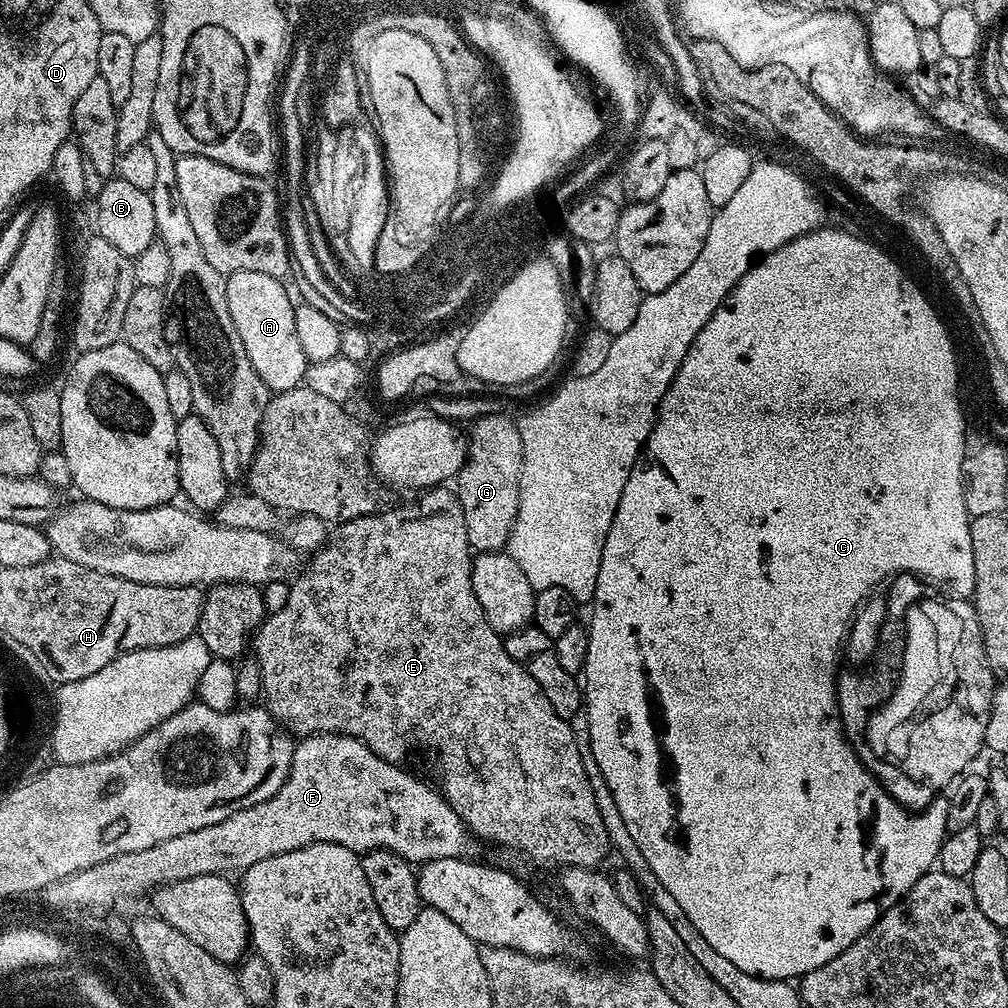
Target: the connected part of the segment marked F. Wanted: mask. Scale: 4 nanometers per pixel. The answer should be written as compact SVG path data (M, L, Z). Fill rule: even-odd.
M317 732L315 736L305 736L295 745L292 751L292 762L288 770L288 777L282 786L282 790L278 790L278 794L274 794L274 798L270 798L266 802L258 802L254 806L250 806L246 810L238 810L238 814L230 814L230 818L226 818L226 822L218 822L214 826L206 826L202 830L194 830L190 834L178 834L178 838L170 838L166 842L158 842L154 846L150 846L150 850L138 850L140 855L138 866L142 868L142 874L152 874L152 876L160 876L160 874L174 874L177 880L185 880L186 878L198 878L202 874L221 874L239 873L245 868L254 866L258 862L262 862L271 856L278 854L290 854L290 850L302 850L306 846L314 846L315 844L337 844L338 846L346 846L346 850L363 854L365 852L375 852L377 848L385 848L388 852L398 854L403 860L408 861L413 866L423 866L430 860L441 860L442 858L476 858L479 857L481 841L473 836L472 831L468 829L462 822L462 818L455 810L448 805L447 800L435 787L432 788L424 780L415 780L408 772L403 772L397 763L389 760L383 760L378 754L374 754L374 750L370 750L356 739L354 736L341 736L334 732ZM162 868L174 868L168 872L162 872Z

